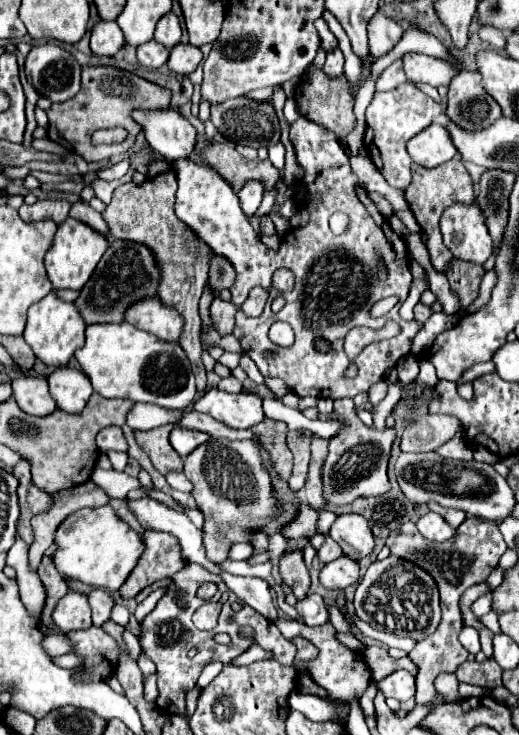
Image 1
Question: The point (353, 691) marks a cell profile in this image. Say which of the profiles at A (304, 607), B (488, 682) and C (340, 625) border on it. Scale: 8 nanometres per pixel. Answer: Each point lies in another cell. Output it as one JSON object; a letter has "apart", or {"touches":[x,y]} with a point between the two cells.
{"A":{"touches":[313,626]},"B":"apart","C":{"touches":[333,625]}}

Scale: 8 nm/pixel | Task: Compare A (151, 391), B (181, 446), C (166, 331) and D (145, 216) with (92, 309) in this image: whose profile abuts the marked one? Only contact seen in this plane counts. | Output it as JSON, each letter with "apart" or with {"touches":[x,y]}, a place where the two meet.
{"A":{"touches":[105,323]},"B":"apart","C":{"touches":[136,303]},"D":{"touches":[151,251]}}

